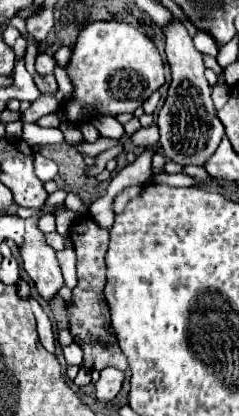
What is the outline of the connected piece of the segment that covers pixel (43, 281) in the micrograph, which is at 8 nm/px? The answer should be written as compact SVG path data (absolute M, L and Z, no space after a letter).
M34 216L26 220L26 244L20 252L24 270L36 286L36 294L50 302L64 286L64 278L56 260L56 252L46 244L44 234L36 228Z

